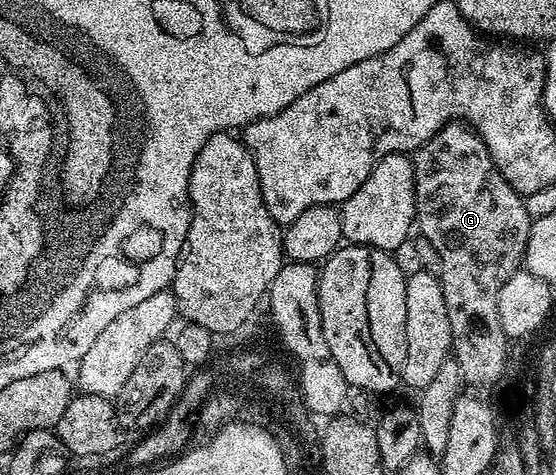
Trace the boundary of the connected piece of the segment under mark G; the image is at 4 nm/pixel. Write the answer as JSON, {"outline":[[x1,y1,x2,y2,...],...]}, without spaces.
{"outline":[[455,121,444,125,435,133,429,141,422,144,412,155,414,161,414,196,416,205,414,213,416,216,416,227,420,232,421,238,427,239,436,247,437,253,443,261,443,273,440,276,442,288,444,289,444,305,448,305,448,325,452,325,452,359,453,362,460,365,463,382,472,389,482,389,478,387,499,386,499,371,502,370,502,336,504,336,503,327,500,325,500,289,504,289,504,281,512,277,523,266,523,259,526,255,526,246,529,241,529,231,532,218,526,208,526,200,518,194,512,185,500,173,500,169,492,161,492,153,488,153,488,145,484,145,481,135,473,127,461,122]]}

